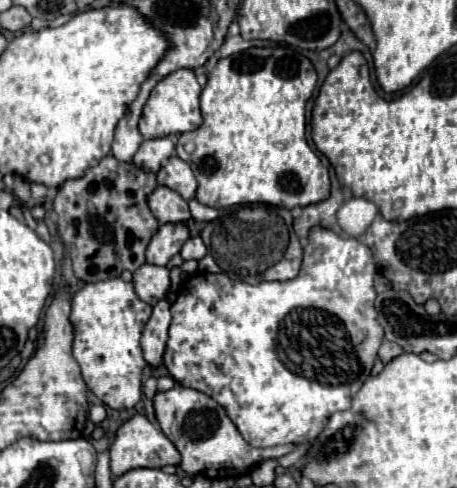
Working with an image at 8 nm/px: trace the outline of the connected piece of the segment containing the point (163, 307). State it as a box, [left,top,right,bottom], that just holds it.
[141,298,171,366]

